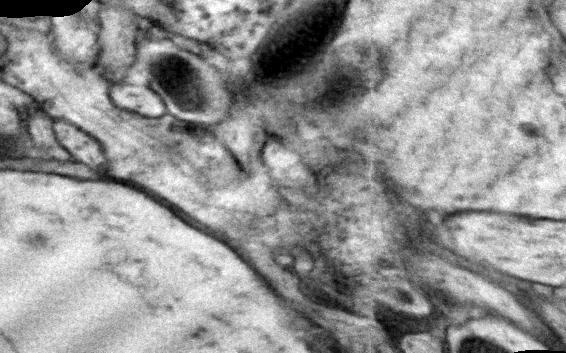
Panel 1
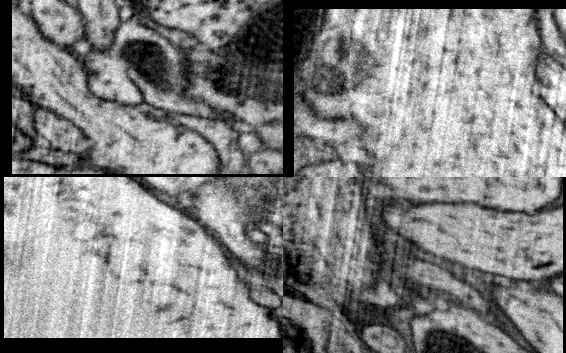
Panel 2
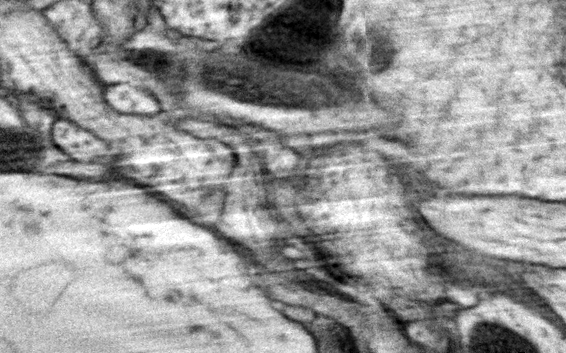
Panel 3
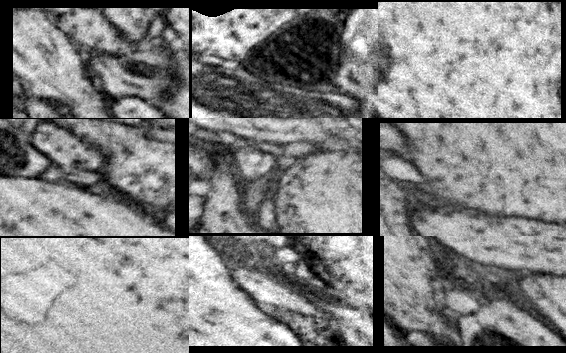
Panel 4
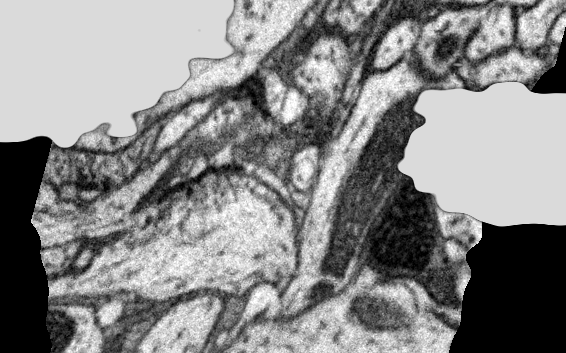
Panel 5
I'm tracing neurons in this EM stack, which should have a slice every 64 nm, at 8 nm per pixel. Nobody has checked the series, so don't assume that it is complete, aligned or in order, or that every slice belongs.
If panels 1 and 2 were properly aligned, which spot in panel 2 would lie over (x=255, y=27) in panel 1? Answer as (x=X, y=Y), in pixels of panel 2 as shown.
(x=234, y=16)

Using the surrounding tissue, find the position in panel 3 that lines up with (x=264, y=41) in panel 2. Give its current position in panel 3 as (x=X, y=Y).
(x=280, y=44)

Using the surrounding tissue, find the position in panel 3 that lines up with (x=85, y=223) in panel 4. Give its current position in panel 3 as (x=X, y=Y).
(x=105, y=217)

